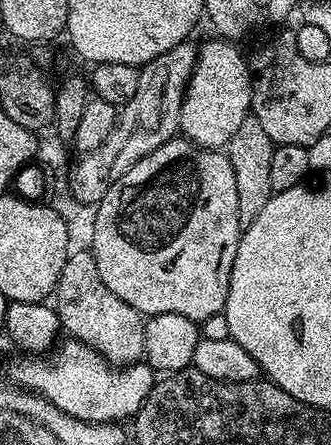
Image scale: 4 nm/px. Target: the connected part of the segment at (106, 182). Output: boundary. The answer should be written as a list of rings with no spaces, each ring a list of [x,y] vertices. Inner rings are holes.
[[[192,43],[175,45],[140,69],[138,91],[134,91],[134,99],[119,110],[110,139],[106,139],[98,151],[83,154],[72,169],[72,193],[78,200],[98,203],[106,191],[110,191],[110,187],[114,187],[114,183],[118,183],[134,163],[138,163],[138,159],[158,151],[162,143],[180,133],[180,108],[196,66],[197,52],[197,46],[192,46]]]

